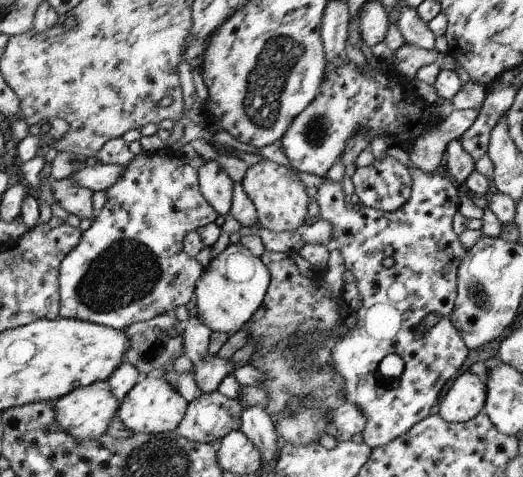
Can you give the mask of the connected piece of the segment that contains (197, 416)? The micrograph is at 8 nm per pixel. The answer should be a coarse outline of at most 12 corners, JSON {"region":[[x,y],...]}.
{"region":[[218,390],[187,405],[175,432],[209,444],[240,430],[243,407]]}

